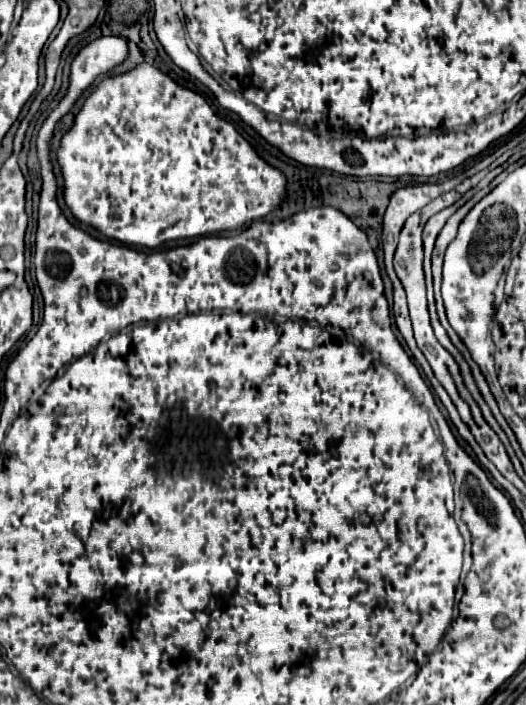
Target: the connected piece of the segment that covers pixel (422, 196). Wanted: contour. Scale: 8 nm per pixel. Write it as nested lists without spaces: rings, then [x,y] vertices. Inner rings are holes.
[[[445,179],[439,183],[423,183],[423,185],[407,185],[397,189],[391,195],[389,207],[385,211],[383,217],[383,231],[385,233],[399,233],[405,219],[415,213],[417,209],[421,209],[423,205],[427,205],[429,201],[433,201],[435,197],[439,197],[441,193],[453,189],[459,181],[457,179]]]

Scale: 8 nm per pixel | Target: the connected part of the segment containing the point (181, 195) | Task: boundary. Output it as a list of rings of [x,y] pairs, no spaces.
[[[137,63],[133,69],[119,73],[119,75],[107,75],[103,81],[95,85],[95,89],[87,95],[83,107],[73,119],[73,127],[61,137],[59,147],[57,147],[57,163],[63,175],[63,199],[65,205],[69,207],[71,215],[79,223],[87,223],[95,227],[103,237],[111,241],[119,241],[123,245],[135,245],[135,247],[147,247],[147,249],[157,249],[169,241],[183,241],[183,239],[197,239],[197,237],[207,237],[223,231],[235,231],[241,229],[243,225],[263,219],[271,211],[279,209],[287,197],[287,177],[271,167],[267,161],[263,161],[257,151],[251,147],[251,143],[237,133],[237,129],[221,119],[219,115],[213,113],[213,109],[198,92],[187,89],[173,81],[167,73],[157,69],[151,63]]]

